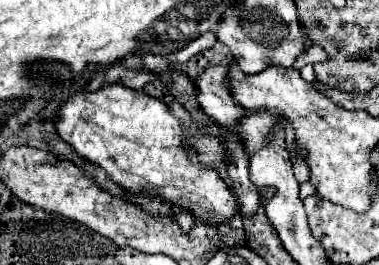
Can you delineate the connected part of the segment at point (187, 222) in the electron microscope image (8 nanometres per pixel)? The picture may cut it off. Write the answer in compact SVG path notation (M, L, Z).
M180 210L178 215L175 214L175 216L177 223L179 223L179 226L185 233L188 233L191 230L191 225L197 223L197 219L195 219L194 215L185 210Z

